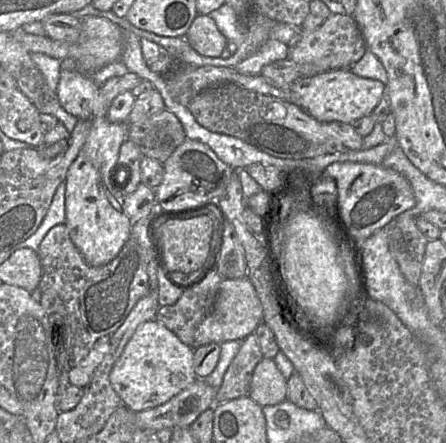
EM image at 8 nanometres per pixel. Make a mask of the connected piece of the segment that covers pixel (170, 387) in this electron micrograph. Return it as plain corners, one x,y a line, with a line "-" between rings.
156,319
142,323
126,344
122,355
113,366
109,381
123,401
123,404
133,412
146,411
161,406
174,396
185,390
198,378
194,371
194,349
181,340

